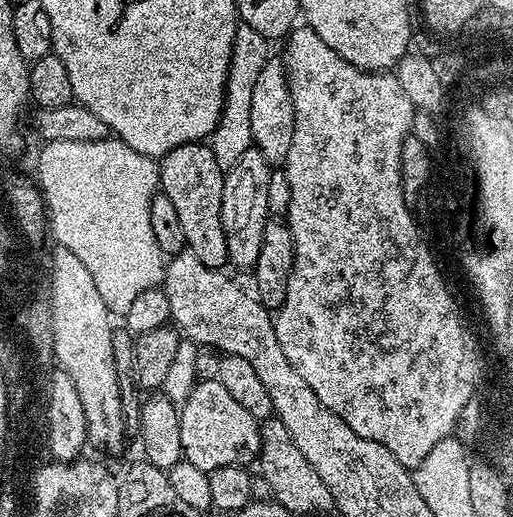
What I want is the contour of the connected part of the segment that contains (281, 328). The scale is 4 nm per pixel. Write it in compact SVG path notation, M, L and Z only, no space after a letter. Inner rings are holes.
M299 24L292 29L282 43L281 61L287 73L287 83L293 102L293 144L289 144L289 156L285 163L285 173L289 182L289 208L285 221L293 236L293 268L289 272L289 288L285 292L285 300L281 308L274 311L273 321L277 332L277 344L281 344L281 352L285 352L285 360L293 364L297 376L305 380L309 388L313 388L313 396L329 408L357 436L365 436L365 440L373 440L385 448L406 468L414 468L433 452L433 444L439 442L439 434L451 426L451 418L459 414L459 406L467 402L467 394L471 394L471 378L473 378L473 360L476 356L467 350L467 338L463 338L463 330L459 330L459 318L455 317L451 301L447 299L447 290L442 288L444 271L435 263L429 247L423 243L422 233L411 226L410 218L403 210L402 198L398 184L398 151L400 134L409 132L413 124L413 109L409 96L405 96L401 84L397 84L394 73L377 70L362 70L349 60L337 56L317 32L306 24Z

